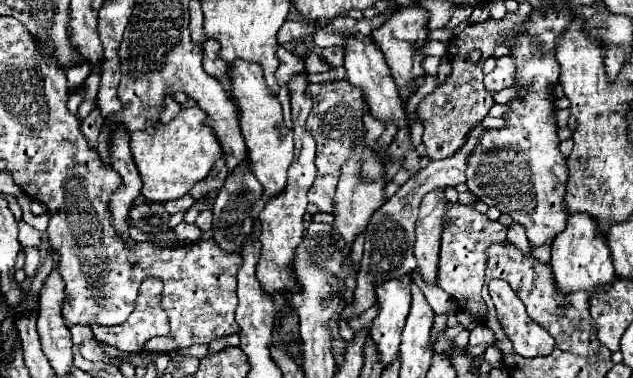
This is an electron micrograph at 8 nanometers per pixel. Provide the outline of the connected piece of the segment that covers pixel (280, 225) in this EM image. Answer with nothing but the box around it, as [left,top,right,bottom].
[256,70,316,292]

